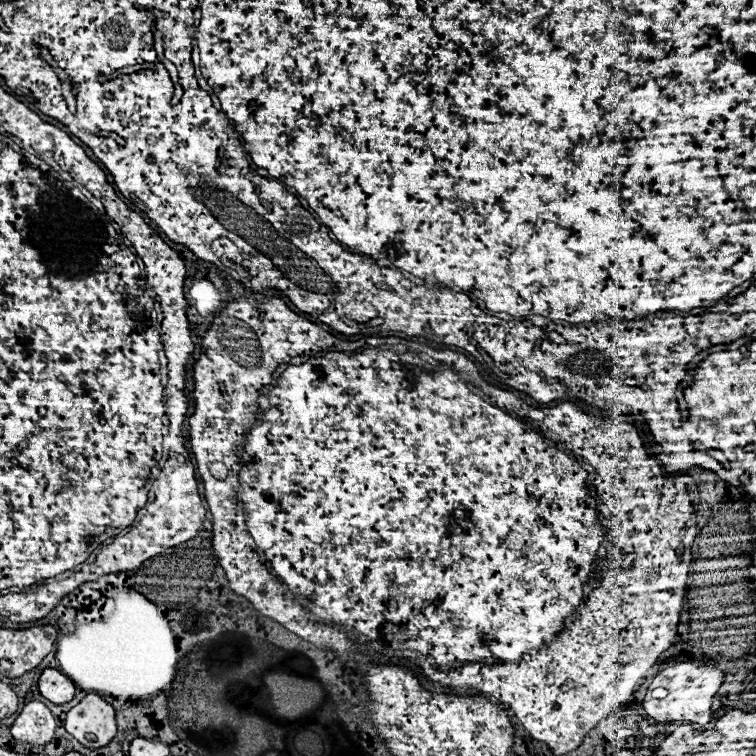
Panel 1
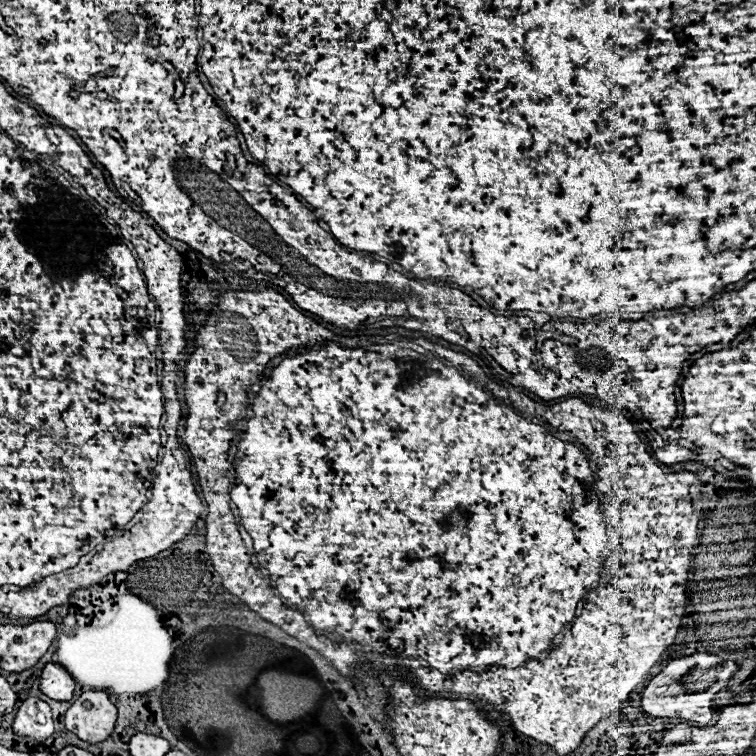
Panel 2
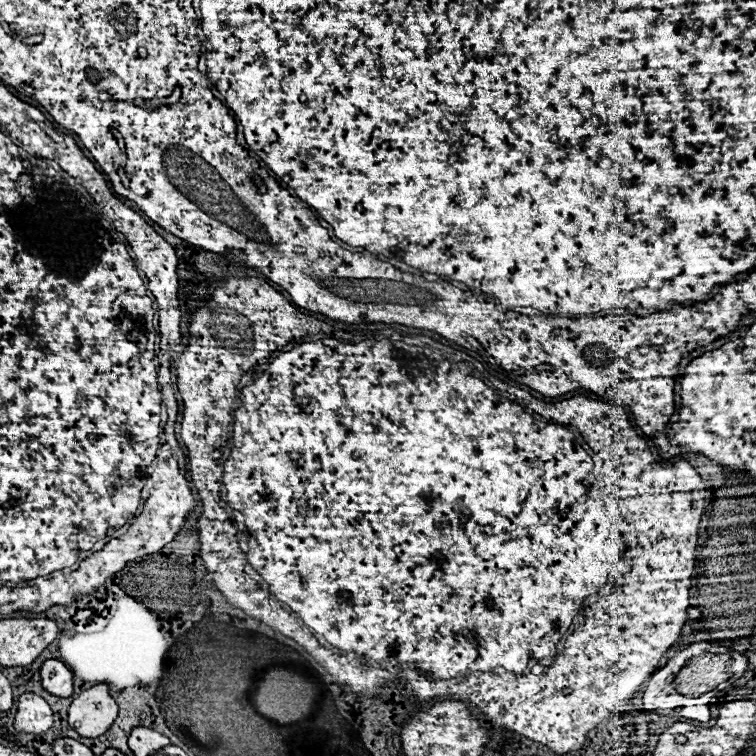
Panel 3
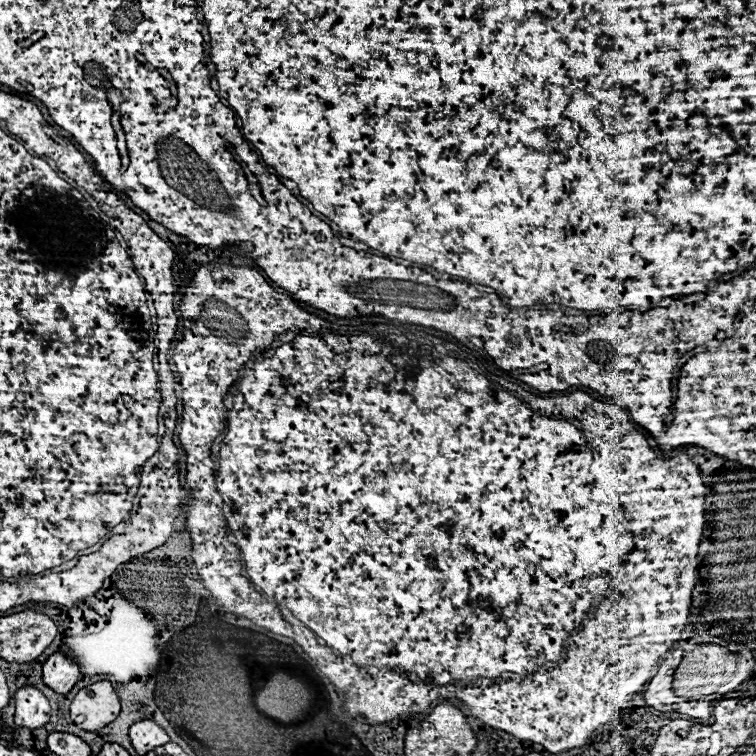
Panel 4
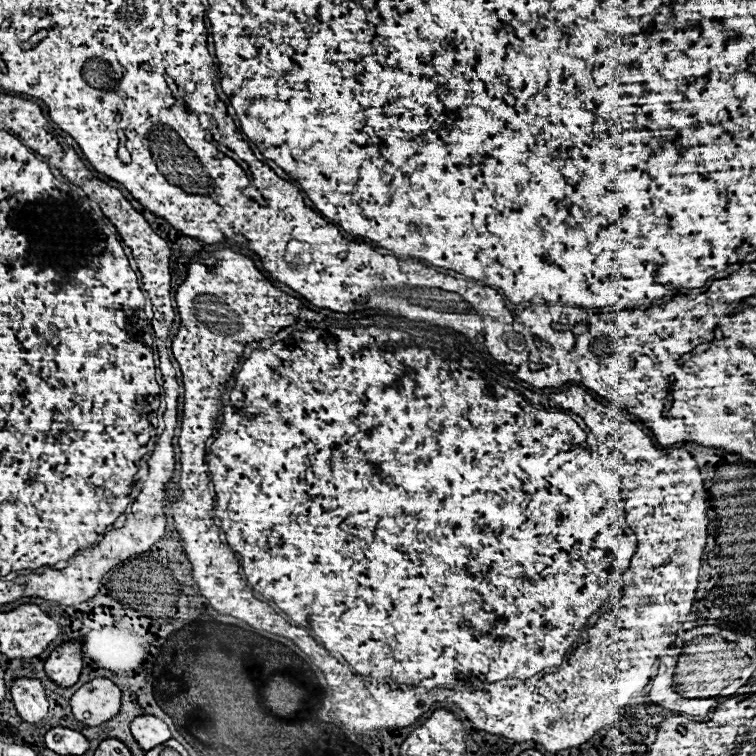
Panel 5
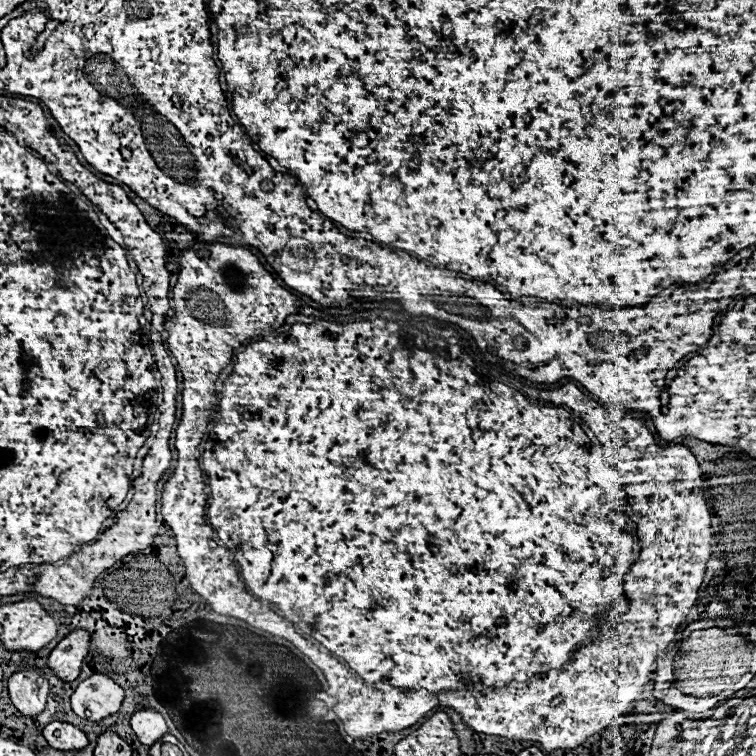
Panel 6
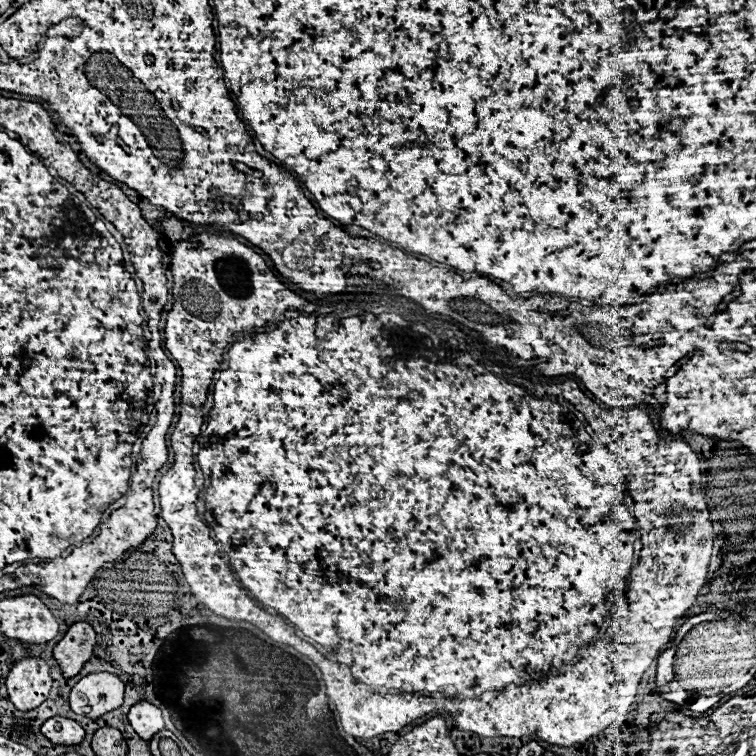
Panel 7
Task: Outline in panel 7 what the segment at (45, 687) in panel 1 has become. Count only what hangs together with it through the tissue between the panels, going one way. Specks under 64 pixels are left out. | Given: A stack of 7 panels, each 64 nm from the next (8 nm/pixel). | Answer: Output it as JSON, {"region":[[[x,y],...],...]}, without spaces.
{"region":[[[76,622],[68,628],[64,638],[56,644],[52,658],[60,666],[62,676],[72,678],[82,670],[82,664],[92,656],[96,632],[86,622]]]}

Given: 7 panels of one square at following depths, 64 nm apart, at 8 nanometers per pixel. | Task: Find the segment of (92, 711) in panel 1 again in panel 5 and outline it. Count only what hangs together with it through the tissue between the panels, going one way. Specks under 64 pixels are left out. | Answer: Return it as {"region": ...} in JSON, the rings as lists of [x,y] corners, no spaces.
{"region":[[[96,678],[70,698],[70,708],[82,726],[100,726],[120,712],[120,690],[112,680]]]}

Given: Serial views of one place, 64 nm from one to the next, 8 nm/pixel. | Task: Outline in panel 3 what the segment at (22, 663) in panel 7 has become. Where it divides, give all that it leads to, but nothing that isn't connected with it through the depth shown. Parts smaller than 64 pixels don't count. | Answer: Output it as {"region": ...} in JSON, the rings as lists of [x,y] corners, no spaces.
{"region":[[[32,692],[18,698],[18,712],[14,718],[14,728],[26,734],[46,734],[52,728],[52,710],[48,702]]]}

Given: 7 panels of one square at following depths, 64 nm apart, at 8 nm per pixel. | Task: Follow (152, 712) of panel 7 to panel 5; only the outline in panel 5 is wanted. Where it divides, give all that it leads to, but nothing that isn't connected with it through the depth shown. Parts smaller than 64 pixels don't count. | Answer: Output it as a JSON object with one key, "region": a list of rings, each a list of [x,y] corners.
{"region":[[[138,716],[130,724],[132,736],[142,750],[152,750],[170,740],[168,726],[156,716]]]}

